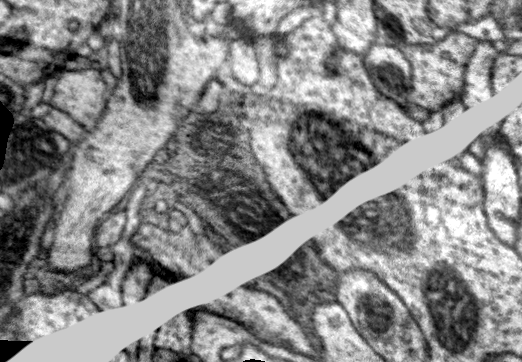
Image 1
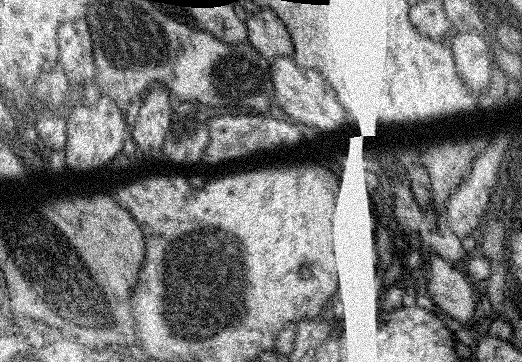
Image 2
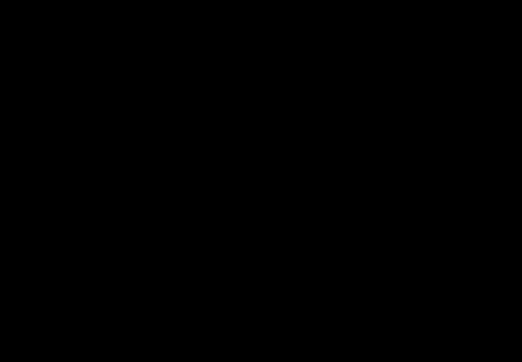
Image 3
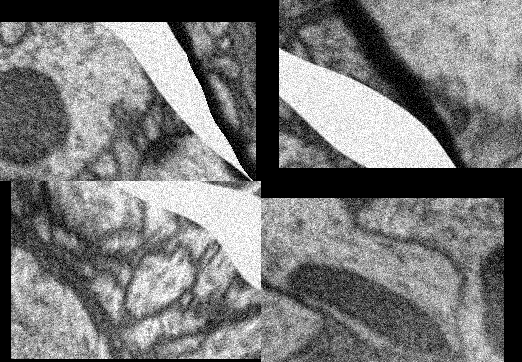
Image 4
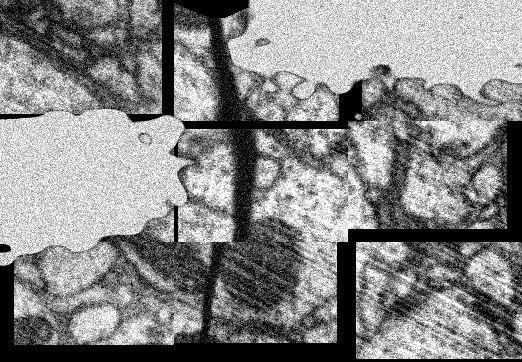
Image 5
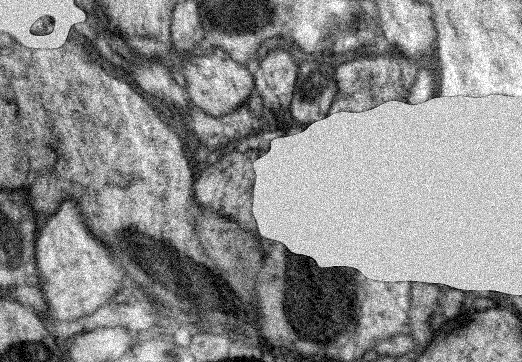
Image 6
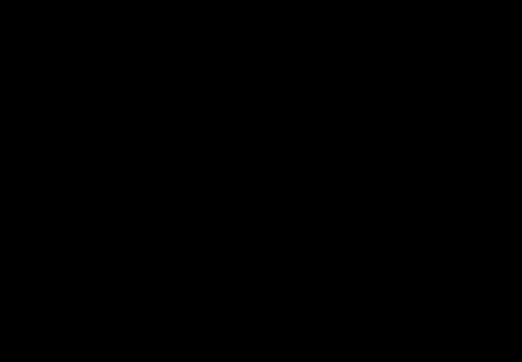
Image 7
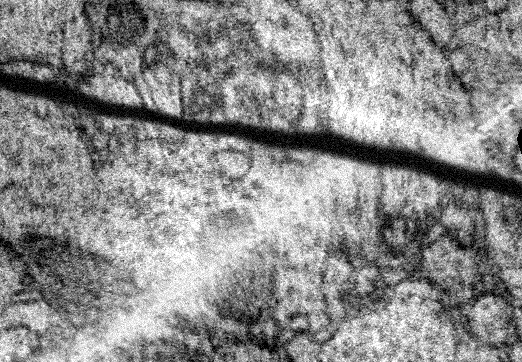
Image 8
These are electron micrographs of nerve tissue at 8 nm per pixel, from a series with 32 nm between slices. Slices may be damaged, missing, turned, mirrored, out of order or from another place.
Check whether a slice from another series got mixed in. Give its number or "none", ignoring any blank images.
1

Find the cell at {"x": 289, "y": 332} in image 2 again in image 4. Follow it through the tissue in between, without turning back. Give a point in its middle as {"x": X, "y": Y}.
{"x": 108, "y": 169}

